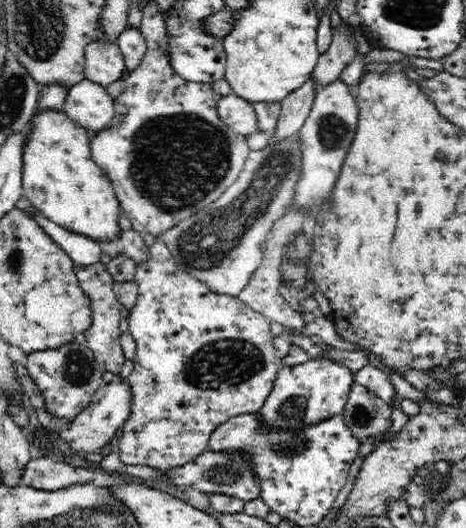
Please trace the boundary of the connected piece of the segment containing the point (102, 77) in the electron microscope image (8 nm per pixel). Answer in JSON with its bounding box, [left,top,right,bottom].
[83,40,126,88]

